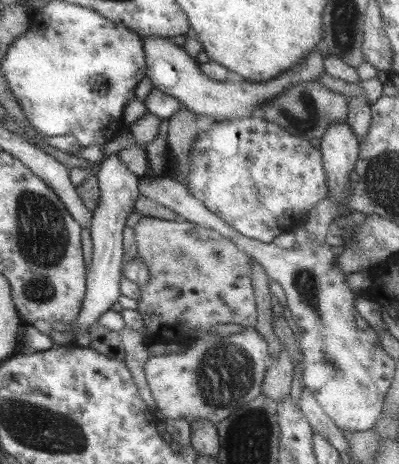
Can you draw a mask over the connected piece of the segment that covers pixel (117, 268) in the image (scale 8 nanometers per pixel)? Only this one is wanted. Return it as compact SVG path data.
M117 153L106 156L98 171L100 198L98 206L93 210L91 220L91 239L94 245L94 257L87 270L87 289L83 300L83 307L79 317L70 324L71 333L76 338L89 332L89 326L96 324L101 314L112 308L112 304L121 295L120 280L123 277L123 230L128 216L135 212L137 198L141 195L139 184L141 177L130 172L127 166L119 160Z

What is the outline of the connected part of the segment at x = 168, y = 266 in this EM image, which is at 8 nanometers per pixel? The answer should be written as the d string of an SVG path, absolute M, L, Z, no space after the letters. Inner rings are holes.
M143 216L135 225L135 239L139 258L149 268L149 279L145 285L139 286L140 298L137 300L137 311L142 315L143 325L141 329L124 327L119 337L126 352L125 365L130 369L142 400L155 414L157 404L145 377L145 364L152 355L150 347L156 343L191 345L197 339L214 335L217 324L234 323L254 327L257 321L257 294L251 277L252 258L215 230L181 219L170 221ZM195 330L200 332L198 336L193 335Z

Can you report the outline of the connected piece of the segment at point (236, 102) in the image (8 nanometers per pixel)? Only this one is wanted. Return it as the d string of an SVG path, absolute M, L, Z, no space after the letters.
M142 36L146 54L147 75L153 85L162 92L177 98L184 108L196 115L210 117L216 123L238 118L254 116L257 106L276 98L285 90L300 82L318 81L325 73L324 56L316 47L300 64L268 82L250 82L229 77L225 81L212 80L202 72L195 56L187 54L182 46L176 46L169 38L160 36Z

